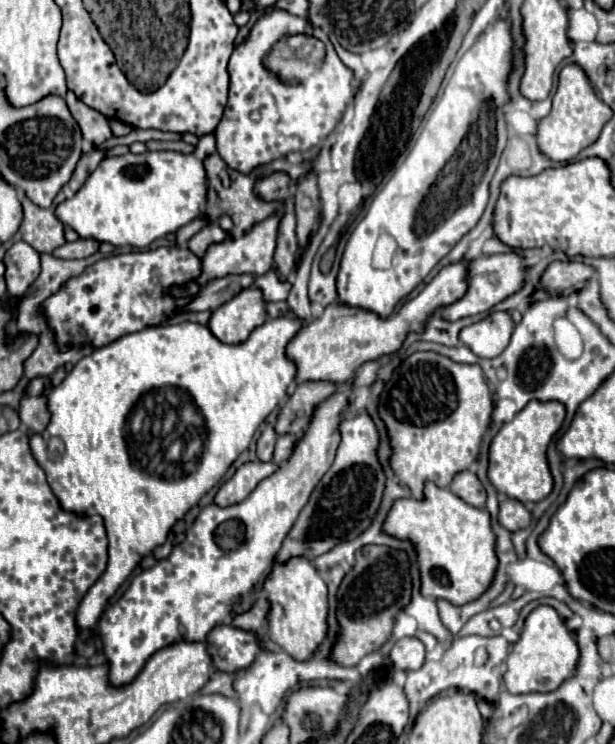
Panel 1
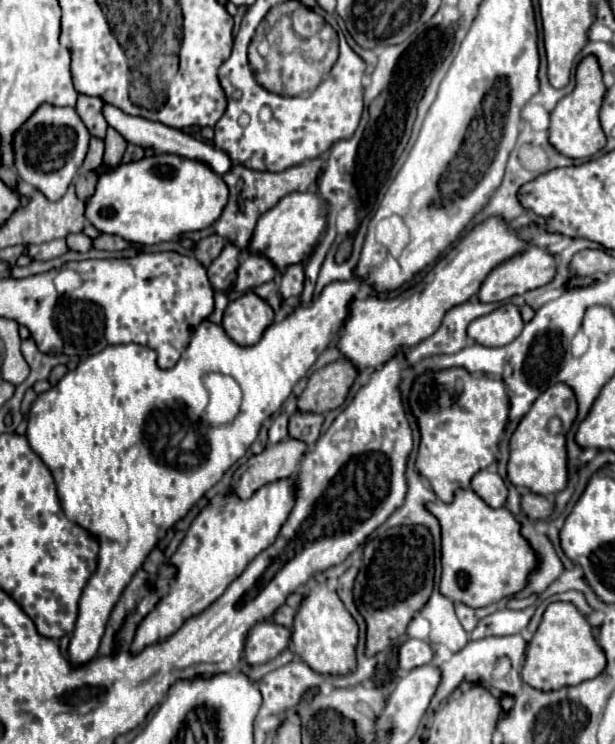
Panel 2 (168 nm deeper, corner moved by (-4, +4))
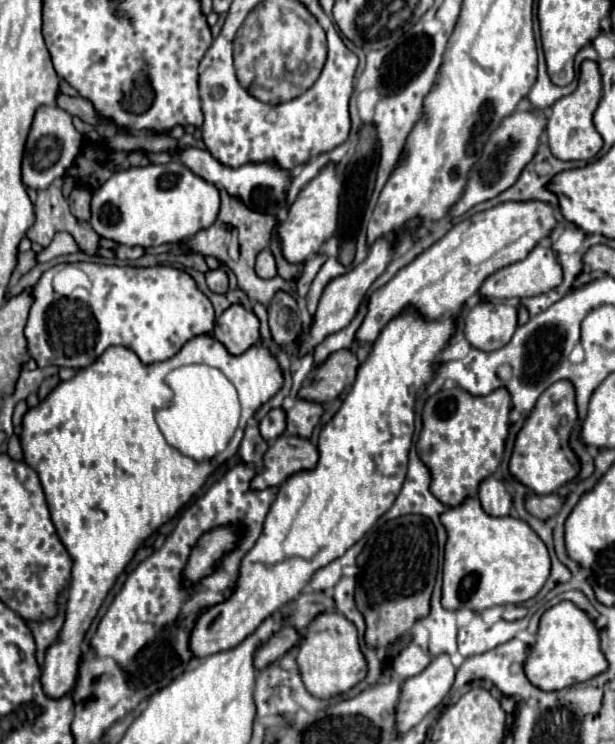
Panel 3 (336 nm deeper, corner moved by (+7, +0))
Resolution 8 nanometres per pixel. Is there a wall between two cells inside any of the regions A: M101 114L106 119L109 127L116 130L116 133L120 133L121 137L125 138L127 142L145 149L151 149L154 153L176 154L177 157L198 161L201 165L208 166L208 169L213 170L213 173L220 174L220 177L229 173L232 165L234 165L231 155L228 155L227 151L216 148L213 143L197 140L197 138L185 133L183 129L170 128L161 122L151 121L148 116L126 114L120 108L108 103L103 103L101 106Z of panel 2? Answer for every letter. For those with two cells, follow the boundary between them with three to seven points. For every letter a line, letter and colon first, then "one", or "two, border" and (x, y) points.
A: one

